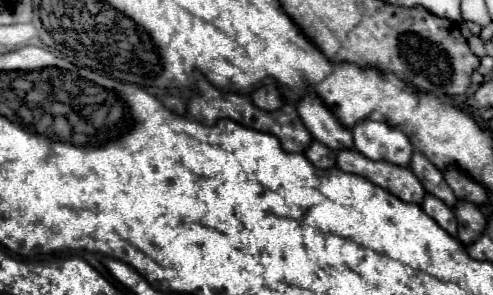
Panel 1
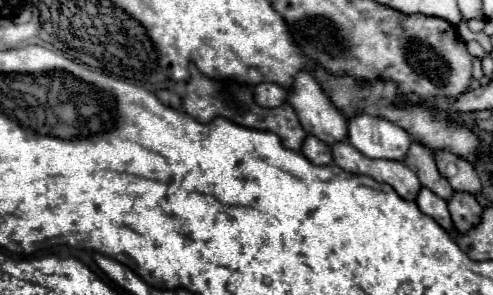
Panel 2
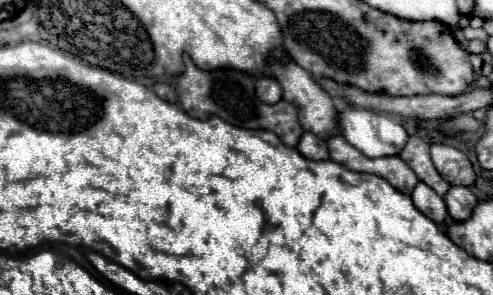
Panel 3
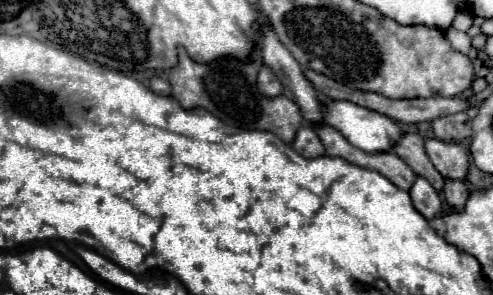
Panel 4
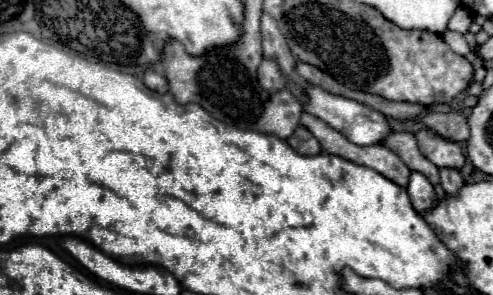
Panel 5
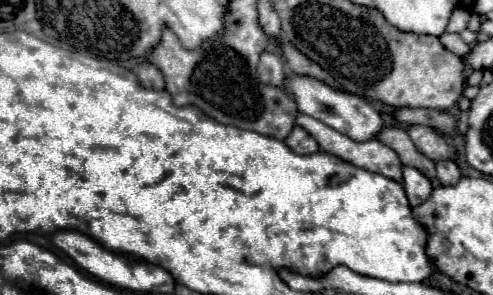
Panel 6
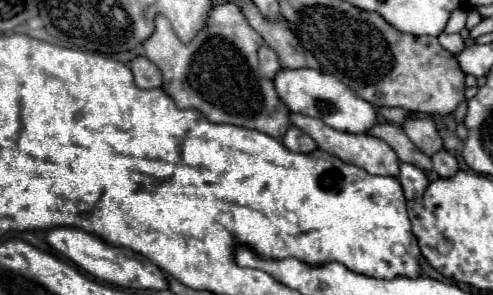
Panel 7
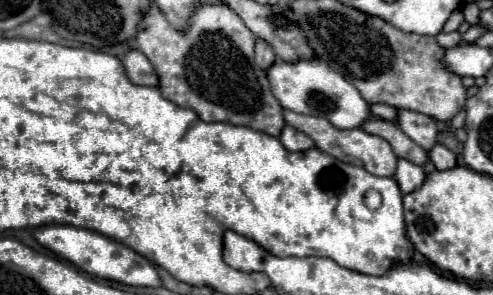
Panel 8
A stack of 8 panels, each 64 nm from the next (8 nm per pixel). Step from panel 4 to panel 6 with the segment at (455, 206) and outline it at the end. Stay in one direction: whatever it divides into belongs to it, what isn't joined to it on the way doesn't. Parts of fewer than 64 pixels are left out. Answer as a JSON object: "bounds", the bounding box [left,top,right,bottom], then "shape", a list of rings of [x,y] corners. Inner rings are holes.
{"bounds":[436,160,462,186],"shape":[[[452,160],[438,162],[438,164],[436,164],[436,172],[438,172],[438,180],[440,180],[442,186],[454,186],[454,184],[462,178],[458,166],[456,166]]]}

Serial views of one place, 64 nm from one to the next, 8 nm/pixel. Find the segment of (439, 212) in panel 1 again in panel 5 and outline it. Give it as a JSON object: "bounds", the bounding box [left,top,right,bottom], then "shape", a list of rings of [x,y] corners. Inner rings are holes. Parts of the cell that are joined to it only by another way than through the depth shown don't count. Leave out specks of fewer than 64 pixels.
{"bounds":[406,172,438,214],"shape":[[[412,172],[410,184],[408,184],[406,190],[408,190],[408,196],[410,196],[410,200],[412,200],[412,206],[414,206],[420,214],[432,210],[432,208],[436,206],[436,202],[438,202],[438,196],[436,196],[436,192],[434,192],[434,186],[432,186],[432,184],[426,180],[426,176],[420,174],[420,172]]]}

